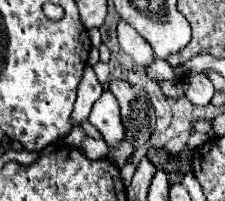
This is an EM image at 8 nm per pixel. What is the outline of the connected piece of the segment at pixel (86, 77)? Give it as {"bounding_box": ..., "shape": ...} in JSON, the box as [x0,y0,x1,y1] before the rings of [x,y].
{"bounding_box":[71,66,103,126],"shape":[[[87,66],[83,72],[81,84],[79,84],[79,94],[75,100],[73,114],[71,114],[71,120],[75,120],[75,126],[79,126],[83,120],[87,120],[87,116],[93,108],[93,102],[101,96],[101,92],[103,92],[103,84],[99,84],[93,68]]]}

